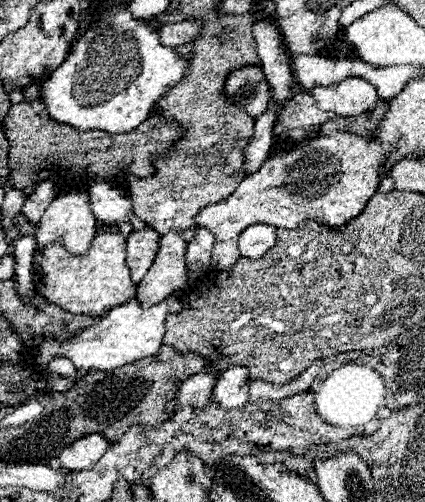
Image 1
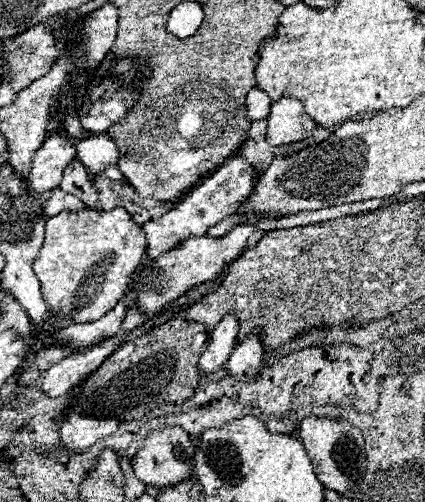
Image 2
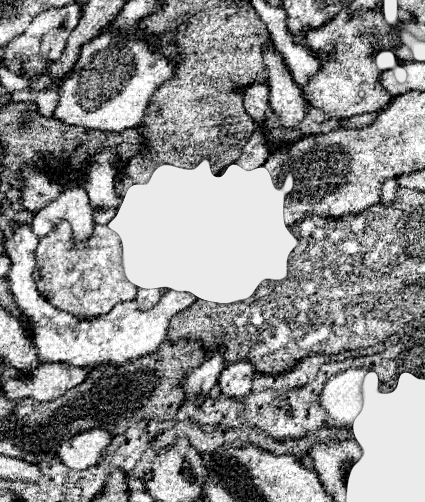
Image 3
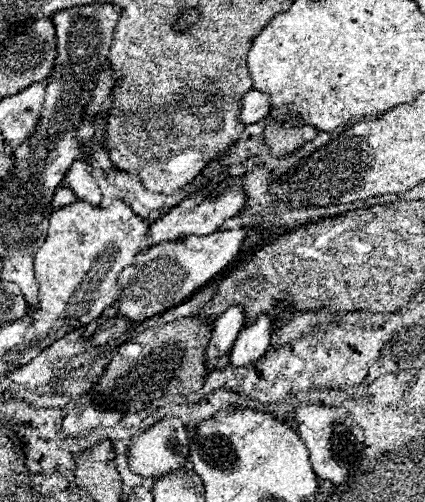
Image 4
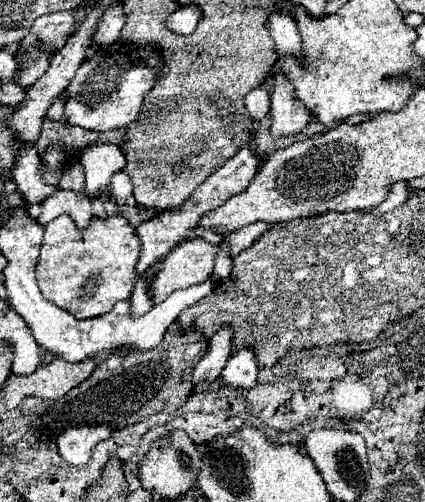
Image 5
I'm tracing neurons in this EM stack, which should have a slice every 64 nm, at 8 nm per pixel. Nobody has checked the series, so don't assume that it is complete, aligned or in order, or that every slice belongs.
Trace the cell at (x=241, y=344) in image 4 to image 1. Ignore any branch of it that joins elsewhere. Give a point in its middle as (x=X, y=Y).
(x=231, y=391)

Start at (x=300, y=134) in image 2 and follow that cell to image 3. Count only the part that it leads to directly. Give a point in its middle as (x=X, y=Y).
(x=286, y=102)

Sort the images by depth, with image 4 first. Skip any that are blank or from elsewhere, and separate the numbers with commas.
4, 2, 5, 3, 1

